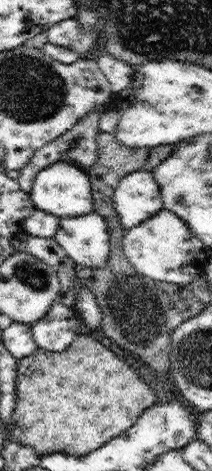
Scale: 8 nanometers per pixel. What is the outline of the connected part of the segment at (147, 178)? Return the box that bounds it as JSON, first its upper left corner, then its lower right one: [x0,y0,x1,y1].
[114,169,164,230]

